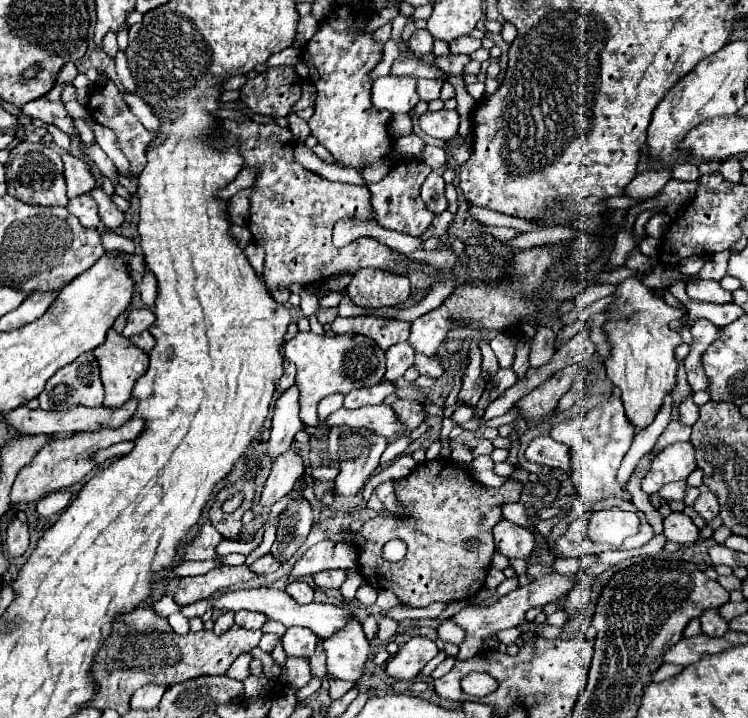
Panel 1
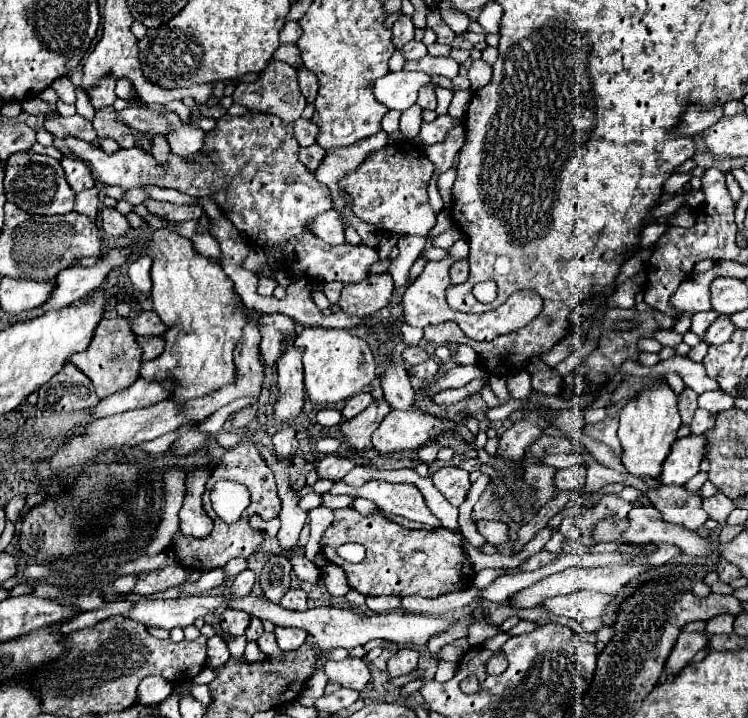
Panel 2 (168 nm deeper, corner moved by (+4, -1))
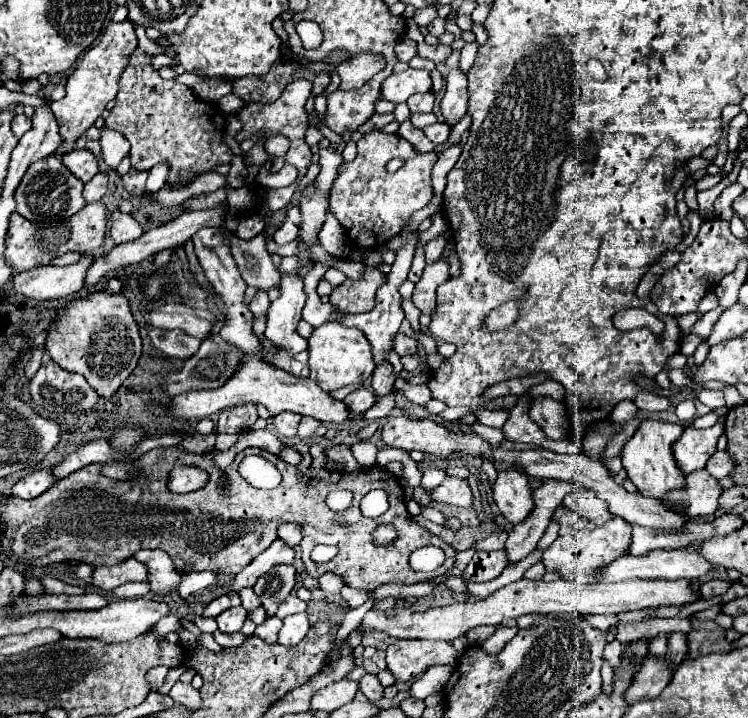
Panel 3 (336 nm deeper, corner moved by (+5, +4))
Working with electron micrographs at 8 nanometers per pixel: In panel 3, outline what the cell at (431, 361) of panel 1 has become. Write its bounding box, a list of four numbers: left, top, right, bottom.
[394,333,416,357]

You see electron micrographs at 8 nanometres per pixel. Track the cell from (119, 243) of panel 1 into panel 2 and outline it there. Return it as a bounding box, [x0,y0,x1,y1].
[129,256,153,294]

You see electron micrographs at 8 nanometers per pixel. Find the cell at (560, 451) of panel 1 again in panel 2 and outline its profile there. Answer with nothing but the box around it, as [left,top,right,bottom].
[557,466,585,492]

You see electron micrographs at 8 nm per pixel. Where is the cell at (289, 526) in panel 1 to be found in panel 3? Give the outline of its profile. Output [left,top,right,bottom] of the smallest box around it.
[254,565,296,615]

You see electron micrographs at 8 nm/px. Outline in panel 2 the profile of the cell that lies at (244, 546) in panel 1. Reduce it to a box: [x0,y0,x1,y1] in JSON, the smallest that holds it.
[330,482,443,530]

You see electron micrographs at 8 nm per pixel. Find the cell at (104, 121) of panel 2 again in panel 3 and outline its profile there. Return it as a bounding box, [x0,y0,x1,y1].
[100,129,130,169]

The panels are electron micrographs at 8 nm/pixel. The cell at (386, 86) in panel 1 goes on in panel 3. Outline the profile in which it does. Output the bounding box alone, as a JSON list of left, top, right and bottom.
[382,69,432,103]

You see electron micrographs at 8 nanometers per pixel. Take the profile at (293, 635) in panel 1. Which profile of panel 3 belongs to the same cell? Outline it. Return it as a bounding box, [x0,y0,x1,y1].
[278,613,310,645]

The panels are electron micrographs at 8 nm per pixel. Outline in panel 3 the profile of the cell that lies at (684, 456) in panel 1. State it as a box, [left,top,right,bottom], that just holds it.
[672,421,724,475]

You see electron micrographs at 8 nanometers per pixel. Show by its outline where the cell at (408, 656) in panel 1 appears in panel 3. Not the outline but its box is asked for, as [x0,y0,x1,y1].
[386,641,458,681]

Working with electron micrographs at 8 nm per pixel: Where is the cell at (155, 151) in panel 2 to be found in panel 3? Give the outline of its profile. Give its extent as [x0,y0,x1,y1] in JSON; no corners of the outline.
[146,161,170,193]

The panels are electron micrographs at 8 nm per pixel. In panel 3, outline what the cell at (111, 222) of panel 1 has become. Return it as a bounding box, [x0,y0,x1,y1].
[110,211,142,243]

